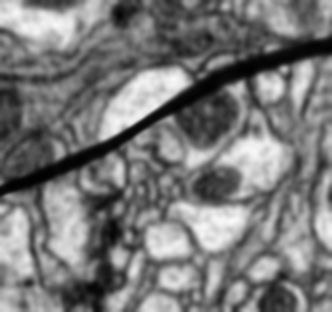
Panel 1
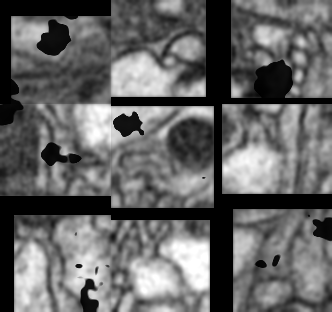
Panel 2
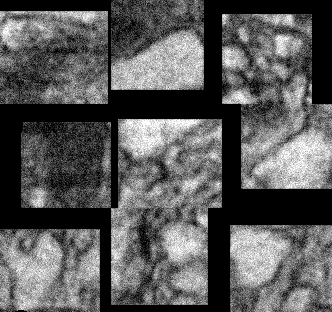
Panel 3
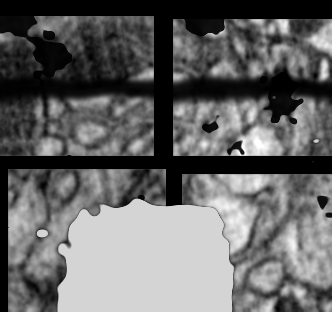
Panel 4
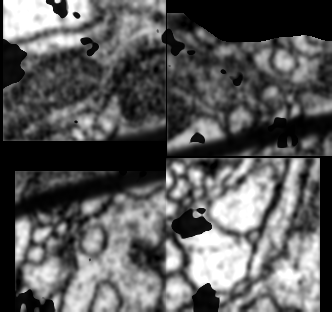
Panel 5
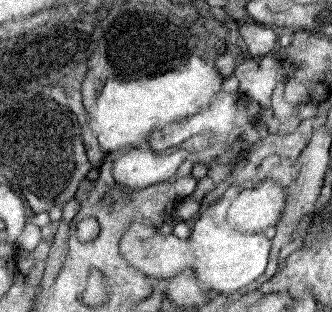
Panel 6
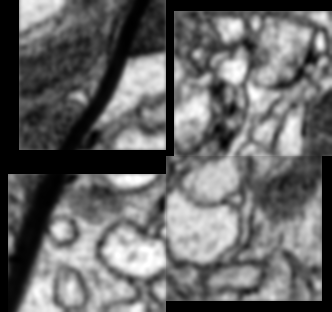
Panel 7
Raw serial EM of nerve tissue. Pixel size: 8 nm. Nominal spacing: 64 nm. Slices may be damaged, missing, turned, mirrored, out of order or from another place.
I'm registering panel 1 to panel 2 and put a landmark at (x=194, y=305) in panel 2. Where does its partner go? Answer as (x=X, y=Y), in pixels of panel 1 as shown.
(x=201, y=265)

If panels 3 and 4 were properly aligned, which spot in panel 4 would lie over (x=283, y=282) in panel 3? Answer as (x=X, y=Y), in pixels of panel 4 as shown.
(x=256, y=252)

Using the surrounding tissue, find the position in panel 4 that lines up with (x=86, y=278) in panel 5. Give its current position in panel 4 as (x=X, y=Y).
(x=57, y=225)

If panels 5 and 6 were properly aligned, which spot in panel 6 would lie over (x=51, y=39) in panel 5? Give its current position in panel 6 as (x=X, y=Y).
(x=45, y=18)

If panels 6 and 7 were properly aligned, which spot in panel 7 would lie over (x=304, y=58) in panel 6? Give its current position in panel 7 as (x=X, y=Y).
(x=274, y=42)

